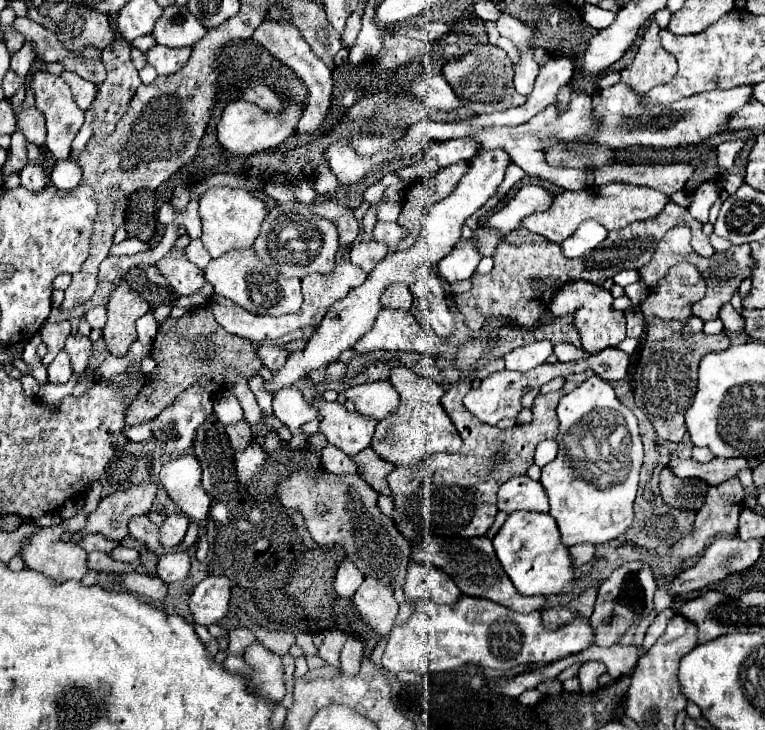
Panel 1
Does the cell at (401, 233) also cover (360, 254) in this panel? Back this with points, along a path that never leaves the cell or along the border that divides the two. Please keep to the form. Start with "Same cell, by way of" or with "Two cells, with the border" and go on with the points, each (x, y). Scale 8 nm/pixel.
Two cells, with the border (371, 237), (376, 242), (381, 242), (385, 244), (385, 247), (387, 247), (387, 255)

